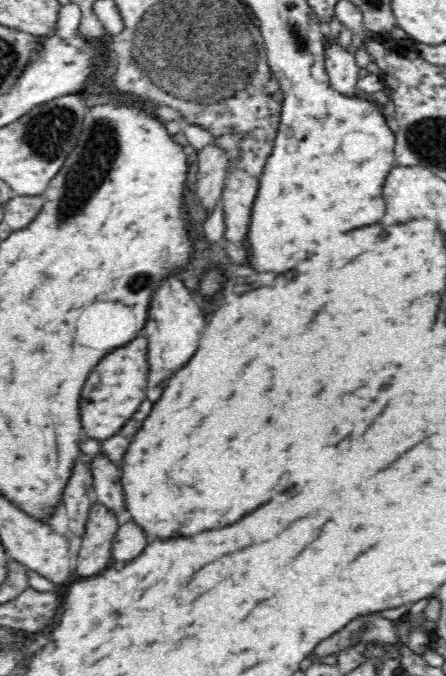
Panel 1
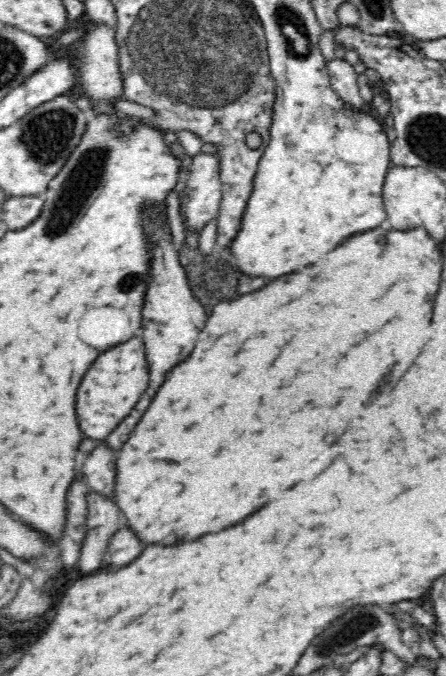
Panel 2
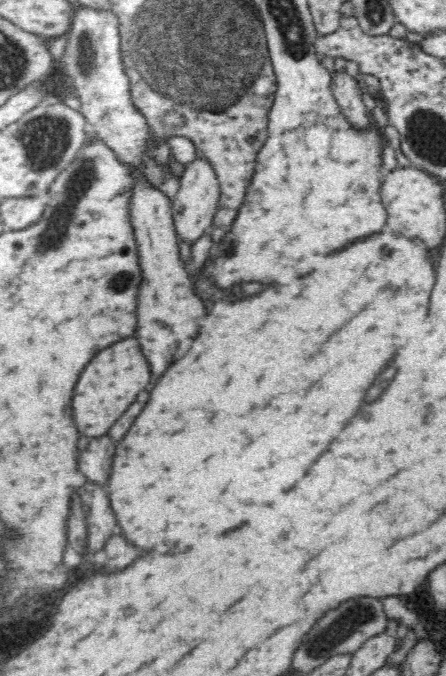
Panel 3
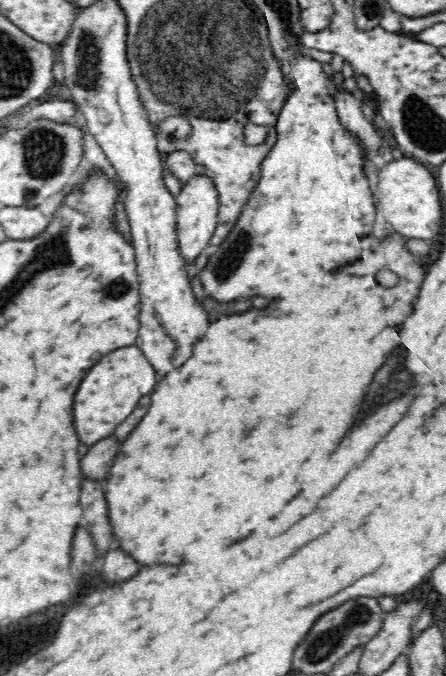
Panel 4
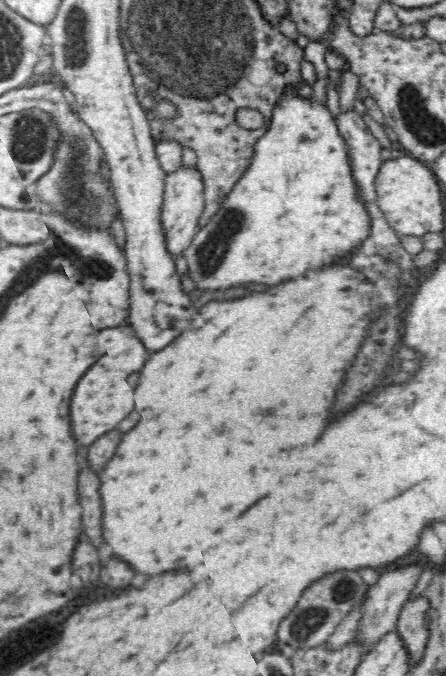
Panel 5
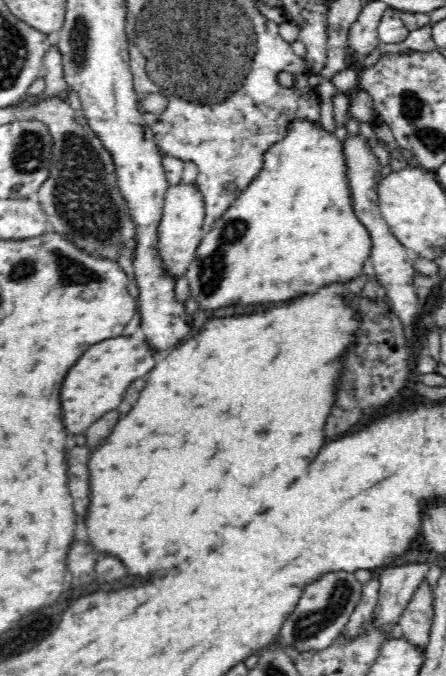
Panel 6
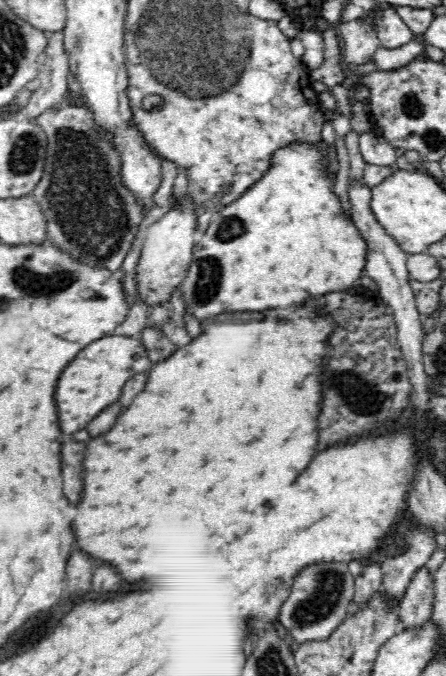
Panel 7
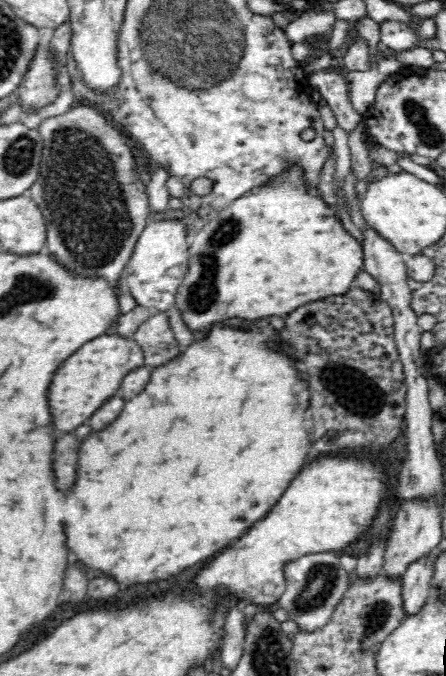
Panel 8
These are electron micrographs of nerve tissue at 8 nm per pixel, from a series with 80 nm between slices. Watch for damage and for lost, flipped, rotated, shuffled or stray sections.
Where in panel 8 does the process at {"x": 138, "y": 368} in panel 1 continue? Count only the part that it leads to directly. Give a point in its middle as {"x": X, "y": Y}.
{"x": 93, "y": 374}

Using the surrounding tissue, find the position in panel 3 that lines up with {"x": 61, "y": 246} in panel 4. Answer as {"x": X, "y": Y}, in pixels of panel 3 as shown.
{"x": 57, "y": 238}

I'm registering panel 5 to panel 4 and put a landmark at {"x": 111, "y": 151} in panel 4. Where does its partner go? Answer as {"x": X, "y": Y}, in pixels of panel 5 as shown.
{"x": 102, "y": 133}

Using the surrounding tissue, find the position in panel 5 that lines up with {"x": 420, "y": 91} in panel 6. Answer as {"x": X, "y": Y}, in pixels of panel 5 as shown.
{"x": 415, "y": 81}

